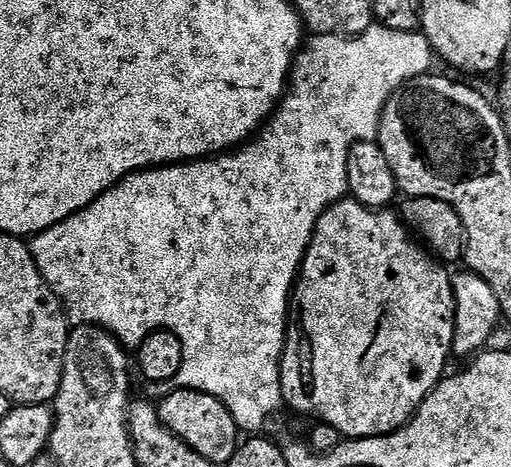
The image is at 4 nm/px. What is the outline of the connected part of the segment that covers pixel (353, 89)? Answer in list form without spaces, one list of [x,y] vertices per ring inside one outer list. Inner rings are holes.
[[[374,26],[358,36],[319,36],[306,43],[297,53],[285,95],[265,121],[259,134],[244,144],[216,156],[199,160],[187,160],[180,164],[167,164],[156,168],[146,168],[144,172],[133,172],[125,176],[113,188],[107,189],[99,199],[79,210],[71,218],[43,230],[32,237],[33,260],[39,266],[43,278],[53,287],[53,293],[61,299],[65,311],[74,325],[96,324],[113,333],[126,349],[136,350],[152,332],[174,332],[185,347],[184,387],[217,396],[219,402],[231,410],[238,429],[245,434],[257,434],[261,427],[283,408],[281,395],[281,358],[285,355],[287,329],[291,323],[291,297],[299,279],[301,263],[313,237],[315,226],[321,215],[331,204],[346,199],[349,191],[349,155],[351,148],[361,140],[376,140],[381,129],[381,115],[393,92],[416,76],[426,75],[435,61],[435,53],[424,32],[400,32],[390,28]]]

